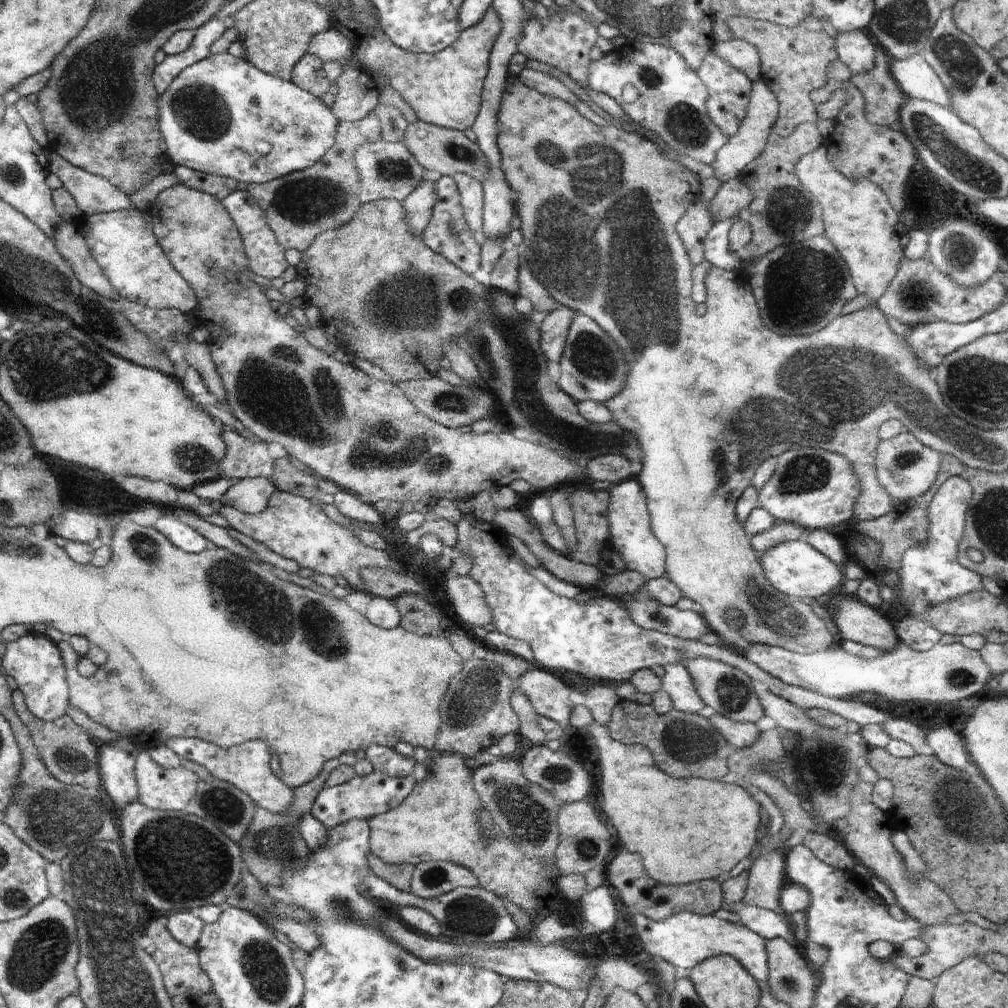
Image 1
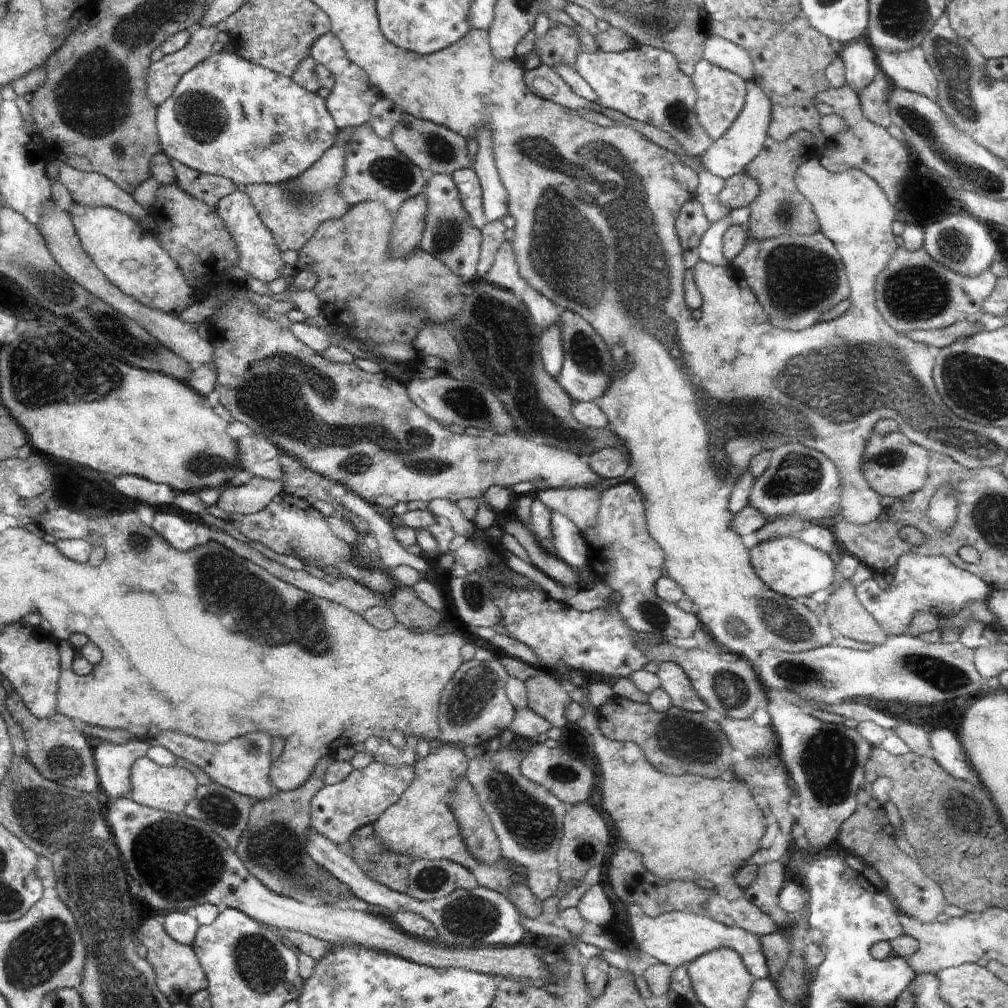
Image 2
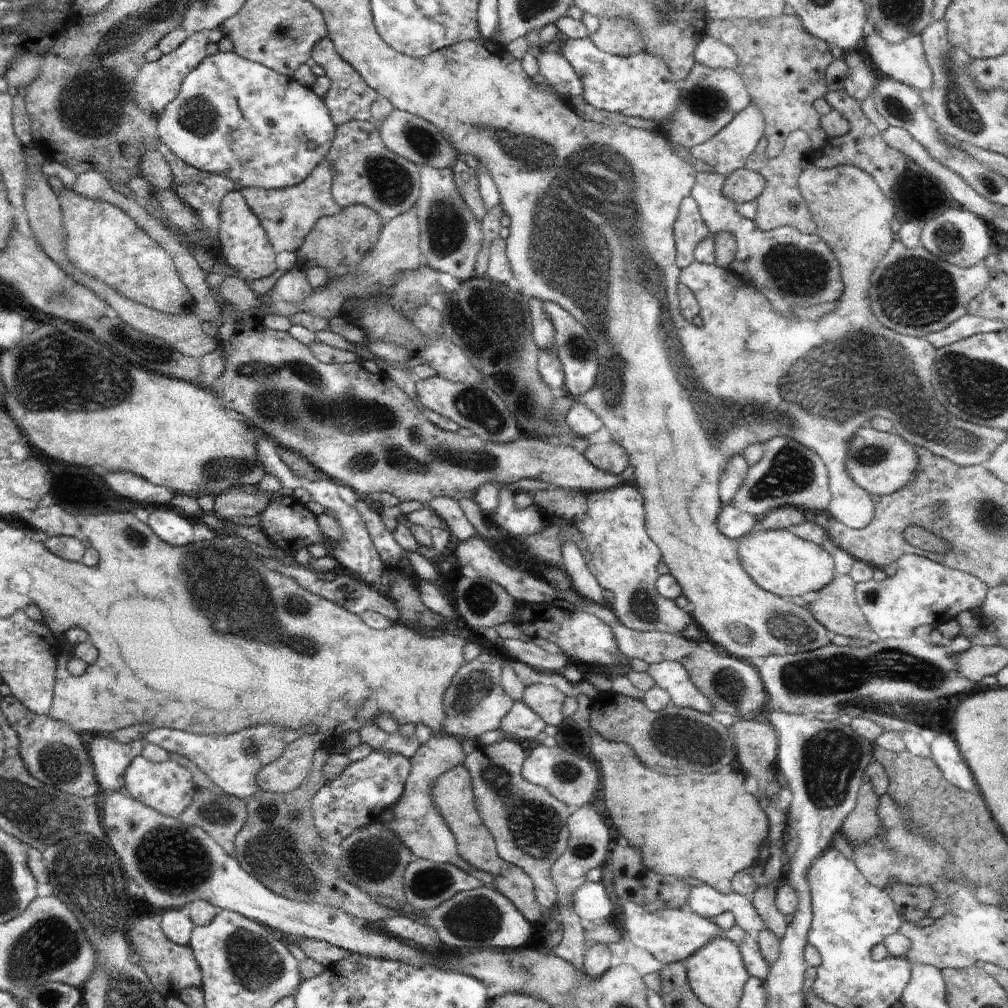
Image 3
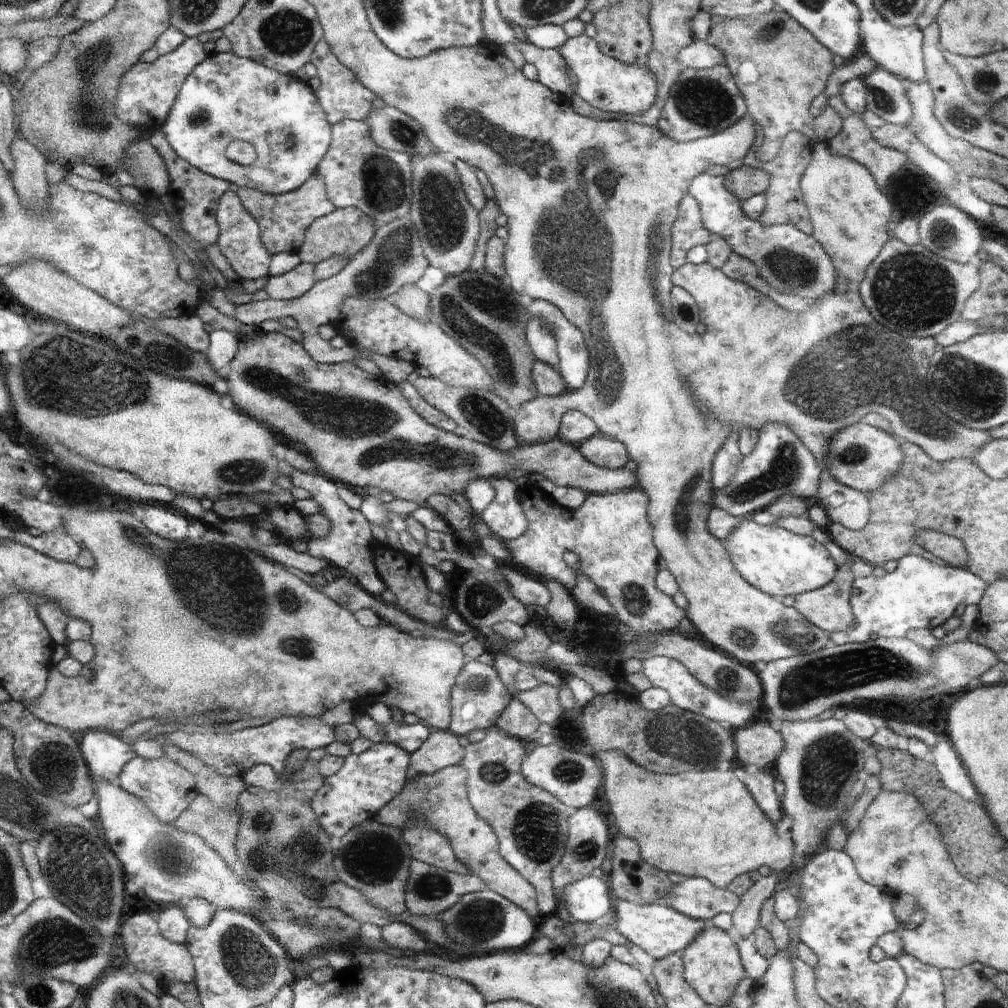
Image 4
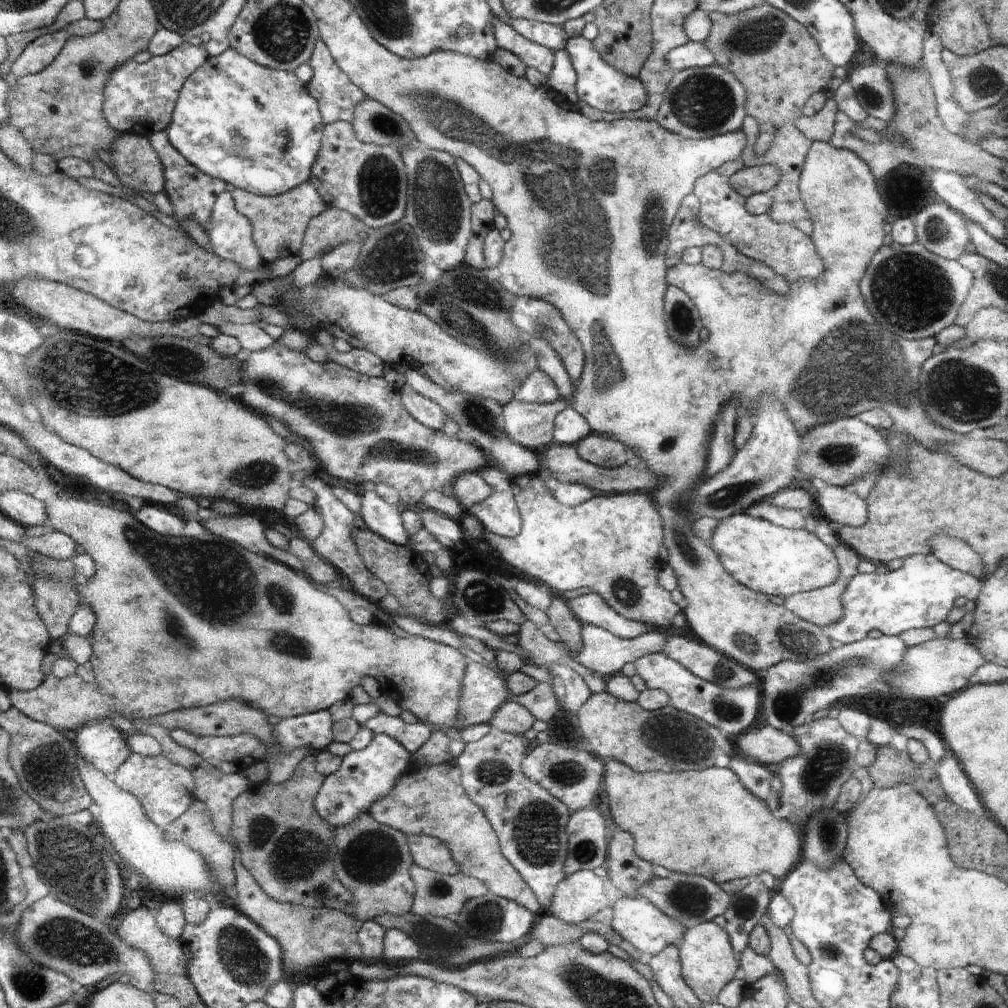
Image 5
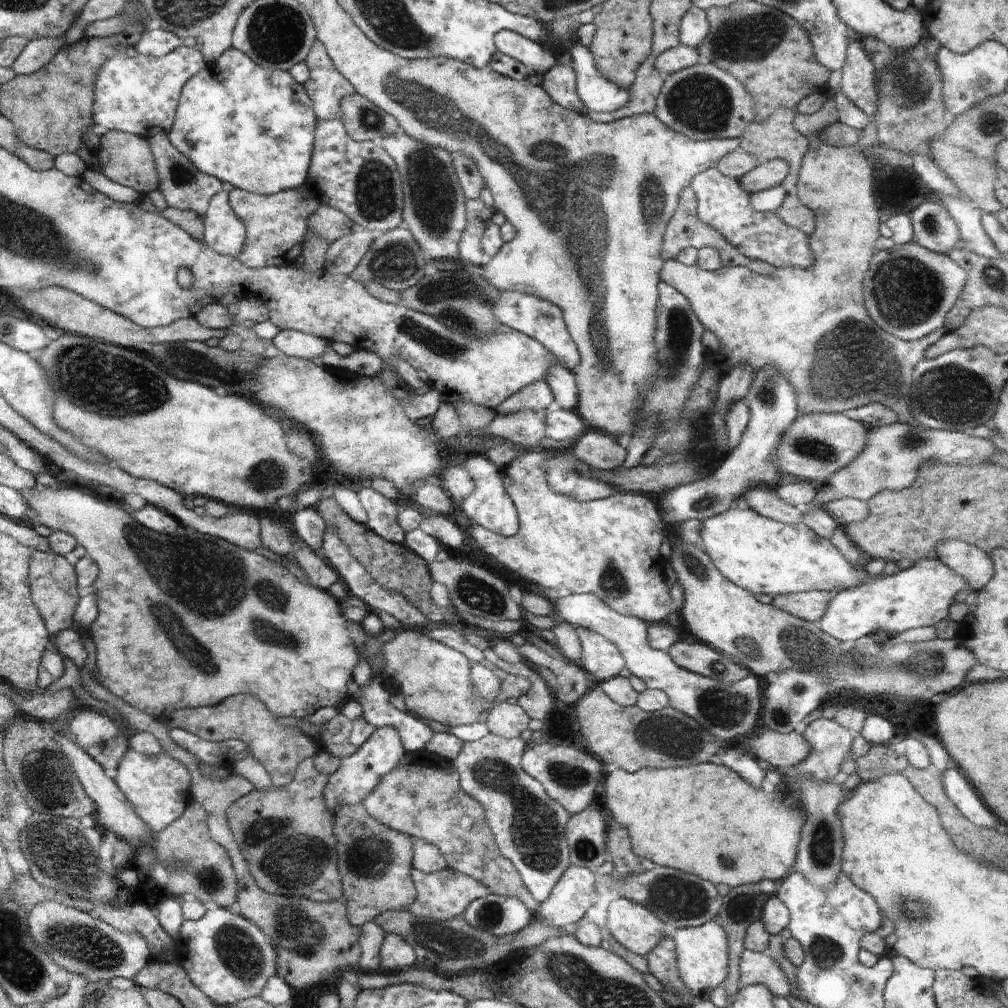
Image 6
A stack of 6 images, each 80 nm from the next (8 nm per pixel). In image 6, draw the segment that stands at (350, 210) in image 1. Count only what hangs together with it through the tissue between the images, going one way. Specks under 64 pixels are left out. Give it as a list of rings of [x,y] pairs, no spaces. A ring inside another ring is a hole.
[[[242,189],[229,192],[233,211],[245,222],[246,248],[238,260],[250,268],[288,267],[301,260],[303,244],[308,236],[308,219],[320,202],[309,193],[305,197],[297,189],[280,191],[273,195],[257,195]]]

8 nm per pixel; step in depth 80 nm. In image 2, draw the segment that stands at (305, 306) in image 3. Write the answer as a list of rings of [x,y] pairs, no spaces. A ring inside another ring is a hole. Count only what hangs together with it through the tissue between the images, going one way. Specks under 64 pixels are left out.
[[[424,193],[406,200],[394,216],[394,229],[390,234],[392,234],[392,255],[396,258],[406,256],[419,248],[424,231],[424,216],[426,216]]]

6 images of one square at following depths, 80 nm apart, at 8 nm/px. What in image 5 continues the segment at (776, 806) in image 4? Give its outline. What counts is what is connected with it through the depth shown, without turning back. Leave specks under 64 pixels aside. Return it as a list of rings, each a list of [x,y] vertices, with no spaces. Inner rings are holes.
[[[736,756],[730,766],[728,766],[732,772],[738,774],[738,778],[742,780],[742,784],[754,794],[758,796],[760,800],[768,802],[770,800],[770,782],[772,782],[772,774],[769,768],[761,764],[750,764],[750,760],[742,758],[742,756]]]

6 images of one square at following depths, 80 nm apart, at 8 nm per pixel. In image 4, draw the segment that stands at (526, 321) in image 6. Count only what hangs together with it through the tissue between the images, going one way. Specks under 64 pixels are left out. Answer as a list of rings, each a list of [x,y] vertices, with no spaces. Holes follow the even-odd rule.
[[[534,299],[525,309],[529,320],[540,317],[544,326],[553,334],[559,356],[559,372],[568,389],[573,391],[584,387],[590,375],[591,354],[581,329],[568,320],[557,305],[542,299]]]

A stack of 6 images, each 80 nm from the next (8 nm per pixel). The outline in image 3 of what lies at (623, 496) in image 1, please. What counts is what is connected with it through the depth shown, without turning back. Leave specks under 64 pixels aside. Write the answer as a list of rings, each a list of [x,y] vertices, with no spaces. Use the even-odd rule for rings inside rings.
[[[624,482],[607,491],[594,491],[588,494],[587,501],[589,510],[581,521],[551,517],[540,534],[519,538],[530,560],[562,569],[562,548],[566,541],[574,541],[598,584],[614,592],[612,609],[624,626],[634,631],[660,631],[683,636],[684,628],[692,622],[691,614],[680,610],[672,600],[657,591],[658,564],[662,556],[658,546],[646,534],[644,500],[636,485]]]

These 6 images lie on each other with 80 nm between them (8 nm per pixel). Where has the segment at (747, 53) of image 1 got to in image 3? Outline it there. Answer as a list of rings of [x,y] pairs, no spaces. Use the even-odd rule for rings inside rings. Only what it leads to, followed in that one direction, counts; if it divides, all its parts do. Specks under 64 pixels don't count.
[[[710,35],[702,38],[693,50],[696,63],[713,69],[736,69],[738,58],[736,52],[727,44],[714,40]]]

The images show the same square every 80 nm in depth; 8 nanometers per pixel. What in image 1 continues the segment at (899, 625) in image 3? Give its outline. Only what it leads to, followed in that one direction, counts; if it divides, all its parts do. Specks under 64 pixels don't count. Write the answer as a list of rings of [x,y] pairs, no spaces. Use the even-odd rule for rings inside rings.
[[[952,476],[950,480],[946,480],[930,501],[929,529],[926,538],[919,547],[914,545],[903,552],[899,568],[896,570],[899,575],[899,583],[895,588],[893,600],[890,603],[882,600],[879,579],[874,575],[866,577],[859,584],[859,590],[854,597],[861,603],[880,611],[888,620],[897,622],[898,619],[908,616],[910,608],[920,592],[924,592],[924,596],[928,598],[928,606],[982,589],[980,575],[960,564],[957,557],[971,498],[973,498],[973,491],[966,479]]]

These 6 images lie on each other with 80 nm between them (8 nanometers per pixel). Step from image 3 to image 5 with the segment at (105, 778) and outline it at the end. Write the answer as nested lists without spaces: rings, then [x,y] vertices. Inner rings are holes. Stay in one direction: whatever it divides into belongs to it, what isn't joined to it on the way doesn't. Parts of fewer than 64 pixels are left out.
[[[92,721],[76,730],[77,754],[105,774],[114,774],[132,754],[126,736],[110,722]]]

